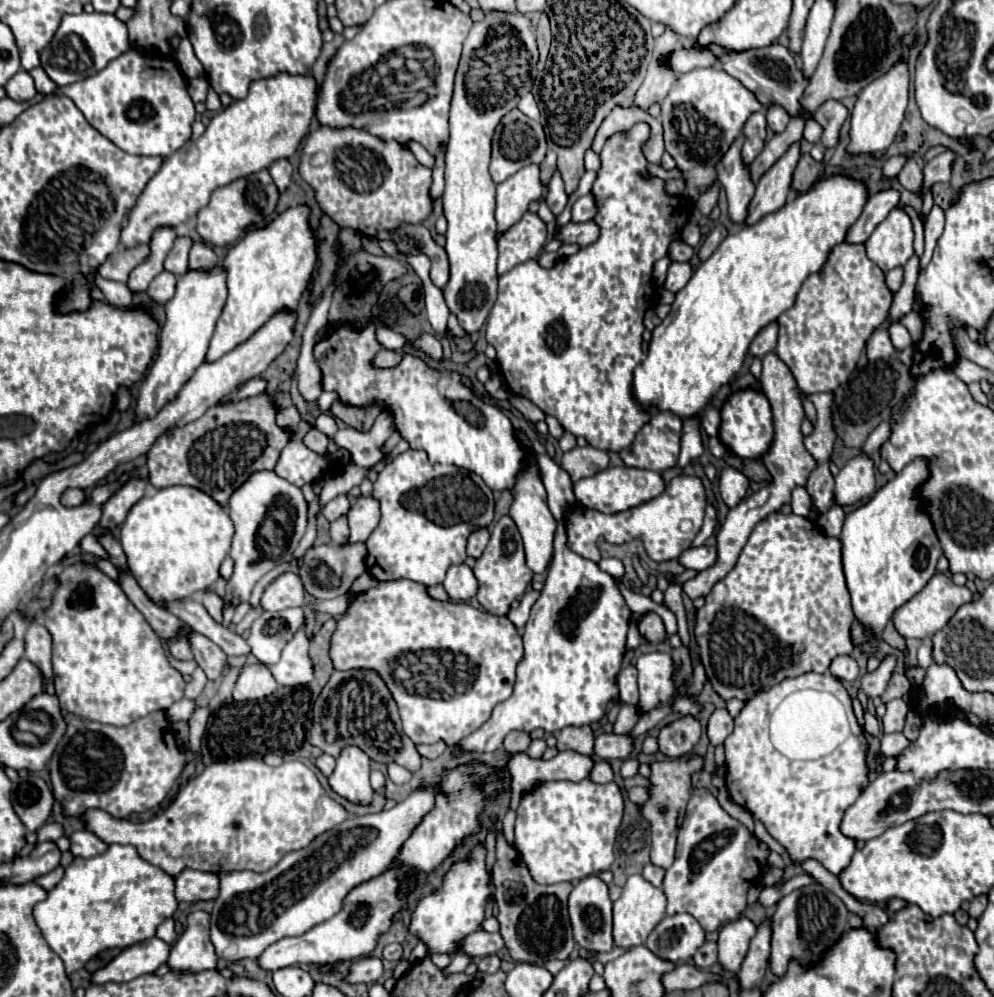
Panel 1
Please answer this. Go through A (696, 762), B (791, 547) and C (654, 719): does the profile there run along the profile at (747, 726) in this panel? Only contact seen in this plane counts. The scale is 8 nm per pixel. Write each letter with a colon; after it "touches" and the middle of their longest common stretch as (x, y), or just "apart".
A: apart
B: touches (785, 679)
C: apart

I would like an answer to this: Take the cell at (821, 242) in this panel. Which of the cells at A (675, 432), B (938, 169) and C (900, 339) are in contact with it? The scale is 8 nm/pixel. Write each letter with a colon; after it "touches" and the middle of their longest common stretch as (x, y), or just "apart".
A: touches (669, 412)
B: apart
C: apart

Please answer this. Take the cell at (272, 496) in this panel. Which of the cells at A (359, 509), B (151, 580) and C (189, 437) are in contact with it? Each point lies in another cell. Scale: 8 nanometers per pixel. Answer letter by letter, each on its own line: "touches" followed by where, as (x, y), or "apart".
A: apart
B: touches (233, 527)
C: touches (245, 480)

